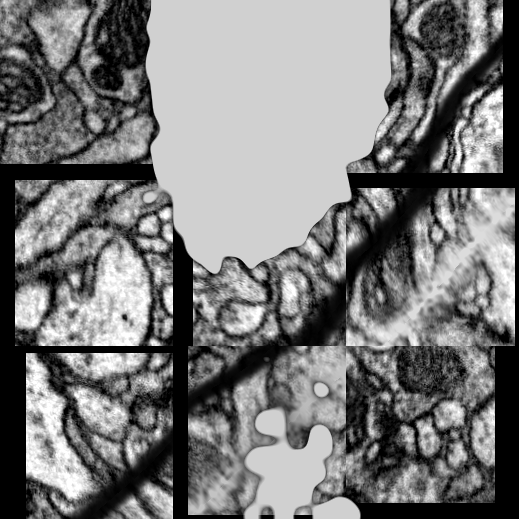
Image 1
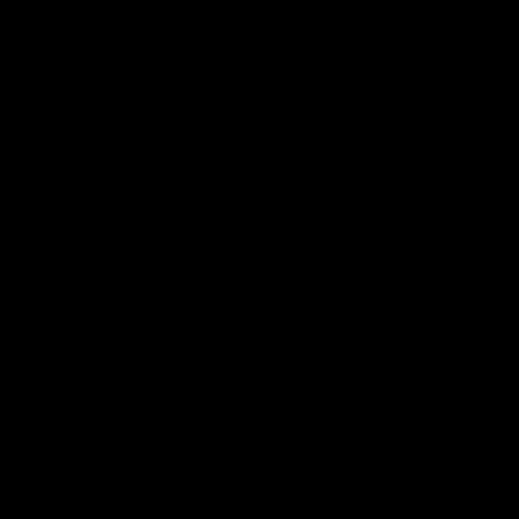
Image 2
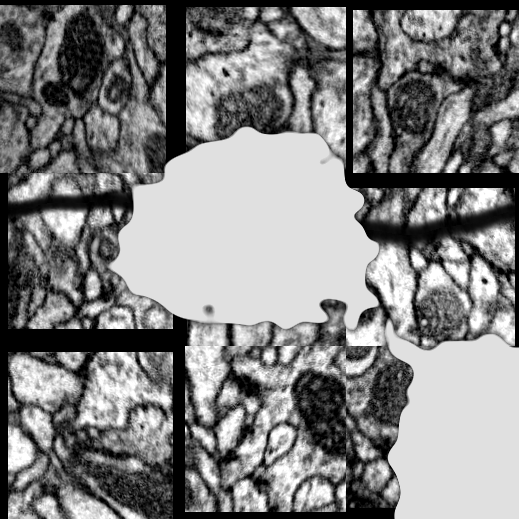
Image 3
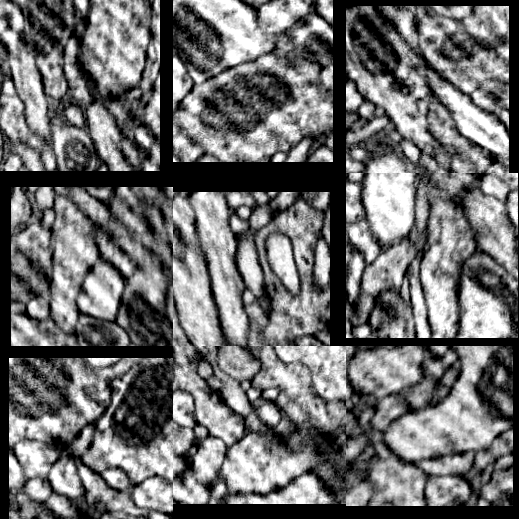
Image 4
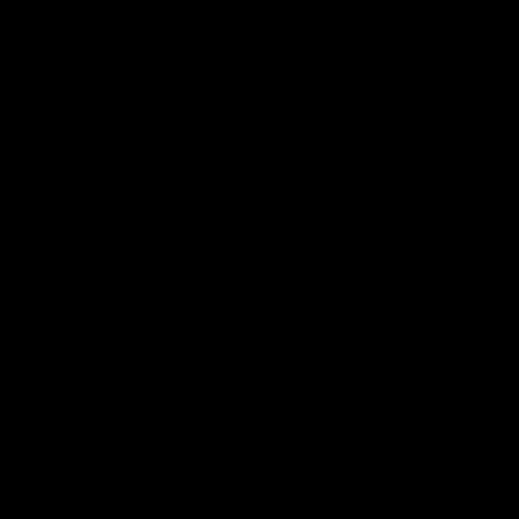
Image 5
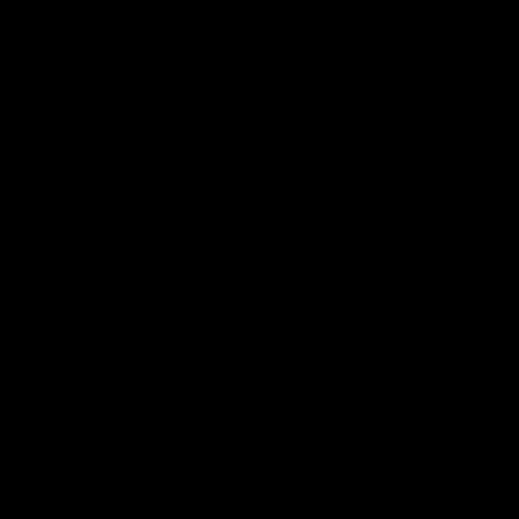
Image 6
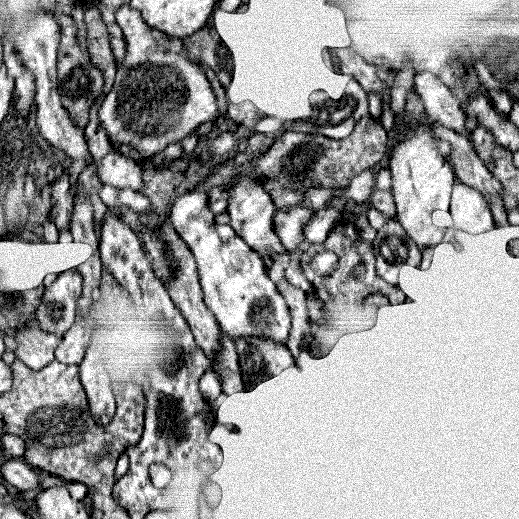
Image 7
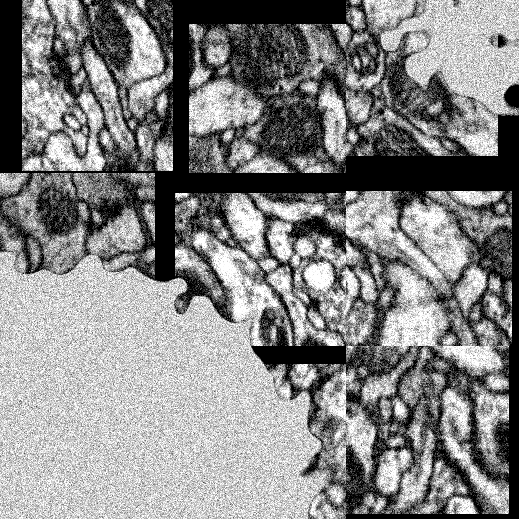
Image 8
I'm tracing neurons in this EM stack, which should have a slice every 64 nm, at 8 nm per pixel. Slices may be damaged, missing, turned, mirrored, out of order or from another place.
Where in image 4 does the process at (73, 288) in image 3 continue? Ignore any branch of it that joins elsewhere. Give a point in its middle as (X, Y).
(387, 274)

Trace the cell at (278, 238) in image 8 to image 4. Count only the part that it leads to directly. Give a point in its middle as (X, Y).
(244, 198)

